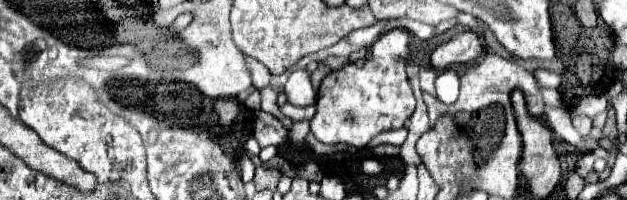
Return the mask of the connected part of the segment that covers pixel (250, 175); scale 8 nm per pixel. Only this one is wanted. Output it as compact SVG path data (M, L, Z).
M243 154L239 159L239 166L241 170L241 179L245 184L247 182L253 182L255 178L255 164L251 162L251 158L247 154Z

